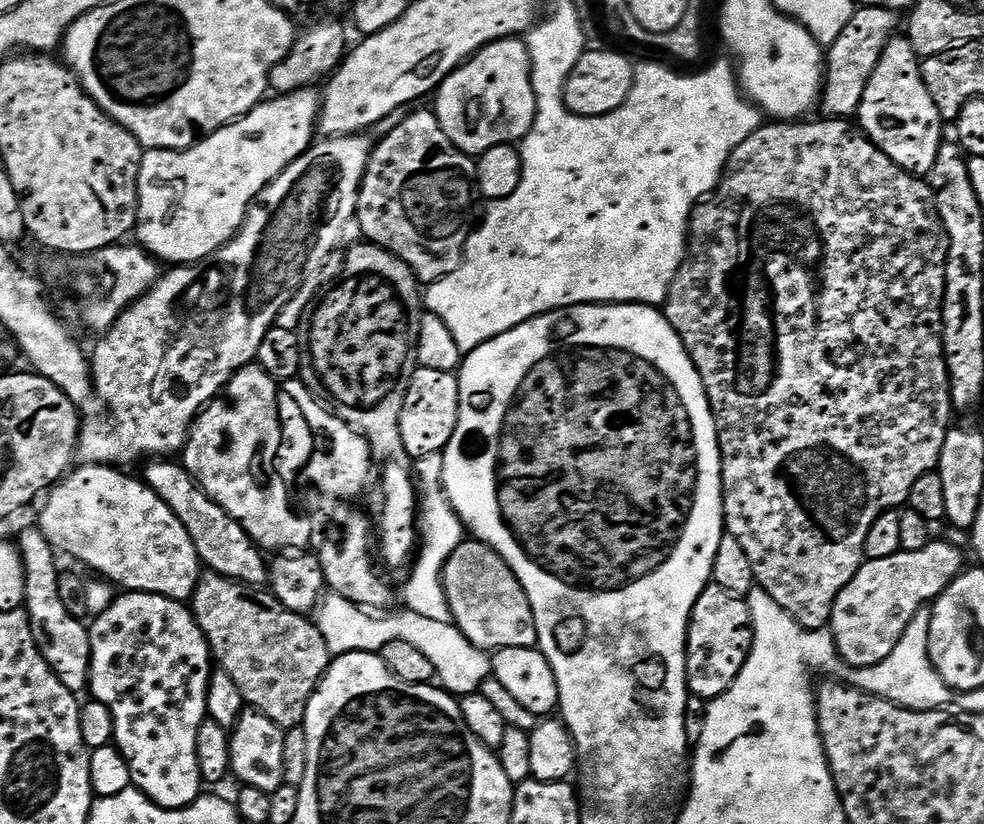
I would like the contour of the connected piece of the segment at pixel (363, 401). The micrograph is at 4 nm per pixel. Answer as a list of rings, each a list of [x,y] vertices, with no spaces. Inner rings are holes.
[[[361,242],[351,245],[347,251],[338,279],[328,288],[326,296],[321,295],[315,301],[307,317],[306,356],[310,368],[312,364],[313,378],[336,403],[336,415],[368,441],[373,457],[396,458],[402,452],[402,402],[406,402],[406,390],[418,367],[416,347],[422,315],[422,285],[406,262],[385,248]]]

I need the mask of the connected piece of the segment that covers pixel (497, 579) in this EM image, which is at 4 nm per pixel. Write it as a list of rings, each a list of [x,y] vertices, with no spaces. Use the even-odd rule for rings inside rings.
[[[475,538],[465,539],[446,564],[444,589],[456,627],[474,642],[474,646],[485,650],[537,647],[530,598],[526,598],[526,590],[522,590],[510,566],[506,566],[504,559],[490,545]]]

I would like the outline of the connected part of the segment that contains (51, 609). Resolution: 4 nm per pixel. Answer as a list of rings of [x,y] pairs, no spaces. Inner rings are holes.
[[[36,526],[26,529],[21,534],[18,547],[26,570],[24,608],[36,635],[38,650],[42,650],[42,658],[46,658],[50,670],[54,670],[54,674],[60,679],[62,686],[66,686],[66,690],[77,694],[87,693],[92,654],[88,628],[79,620],[81,617],[77,613],[62,606],[62,597],[58,595],[58,578],[62,571],[61,565],[56,565],[58,553]]]

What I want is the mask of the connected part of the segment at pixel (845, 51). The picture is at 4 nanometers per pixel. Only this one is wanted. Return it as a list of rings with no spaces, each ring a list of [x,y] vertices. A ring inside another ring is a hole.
[[[857,7],[856,12],[846,24],[846,30],[838,36],[826,52],[826,71],[824,73],[824,87],[822,89],[823,115],[828,118],[852,118],[859,113],[862,94],[866,94],[866,86],[870,82],[870,74],[874,74],[874,66],[878,66],[878,58],[886,50],[888,44],[893,43],[896,27],[901,27],[902,16],[899,11],[890,8]]]

